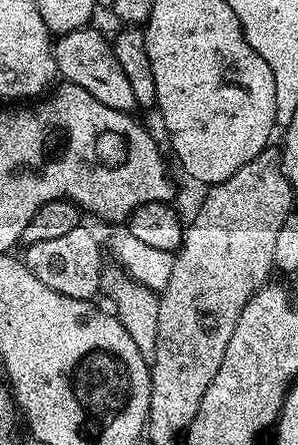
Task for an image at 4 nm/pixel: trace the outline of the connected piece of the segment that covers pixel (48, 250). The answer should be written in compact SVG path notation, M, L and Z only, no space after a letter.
M81 224L73 228L66 236L60 236L54 240L41 240L41 244L33 244L26 247L25 261L27 267L44 284L49 284L53 292L61 292L61 296L73 296L74 298L94 299L100 293L99 281L105 269L103 263L103 250L95 239L91 230L86 230L86 225Z

